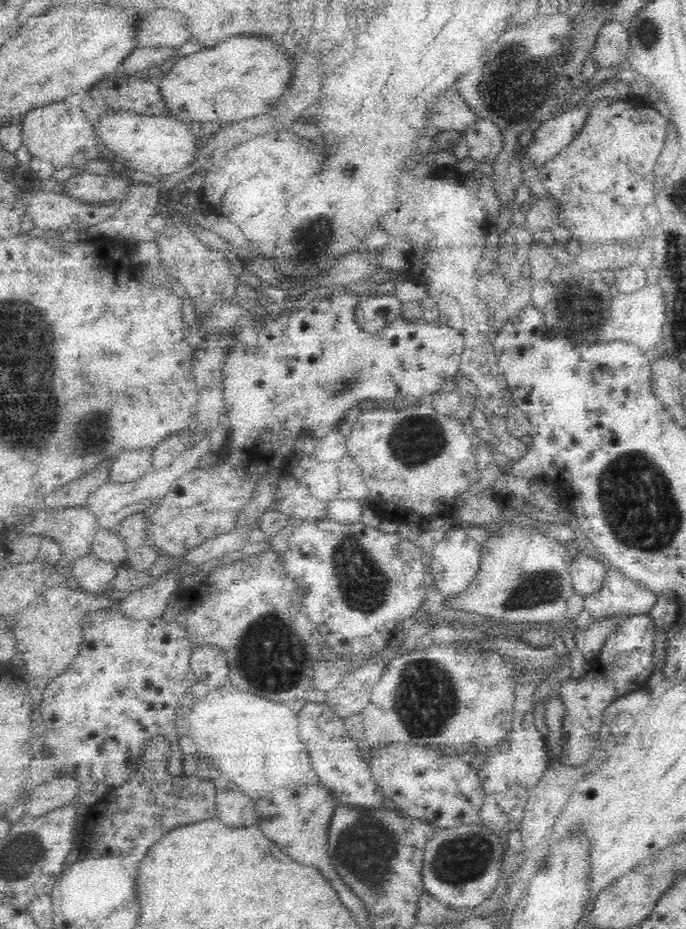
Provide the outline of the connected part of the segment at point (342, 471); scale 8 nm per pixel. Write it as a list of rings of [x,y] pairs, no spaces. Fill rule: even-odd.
[[[348,455],[344,456],[337,464],[339,481],[337,498],[342,500],[356,499],[368,503],[369,488],[359,464],[356,464],[356,461]]]

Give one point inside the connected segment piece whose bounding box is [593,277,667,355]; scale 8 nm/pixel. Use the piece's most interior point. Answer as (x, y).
(638, 317)

